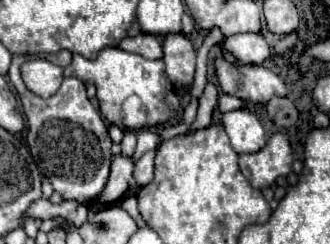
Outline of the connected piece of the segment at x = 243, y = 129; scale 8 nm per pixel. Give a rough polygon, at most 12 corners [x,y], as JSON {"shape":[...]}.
{"shape":[[254,111],[224,113],[236,153],[264,147],[264,127]]}

